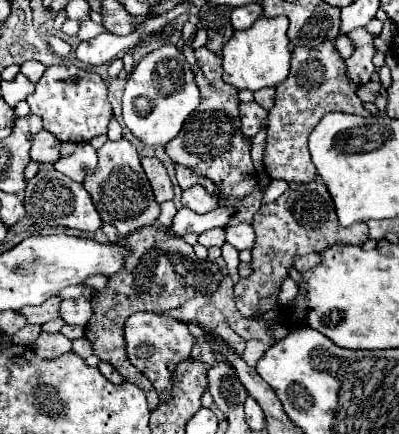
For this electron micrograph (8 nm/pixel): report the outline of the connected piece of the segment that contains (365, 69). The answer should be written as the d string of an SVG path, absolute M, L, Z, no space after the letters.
M357 28L351 34L353 44L357 46L355 54L347 60L347 78L353 84L367 84L371 82L371 76L375 72L375 66L371 62L375 48L373 48L373 36L365 28Z

